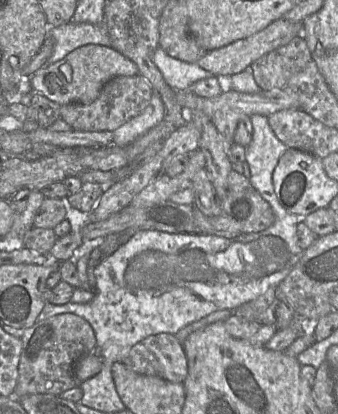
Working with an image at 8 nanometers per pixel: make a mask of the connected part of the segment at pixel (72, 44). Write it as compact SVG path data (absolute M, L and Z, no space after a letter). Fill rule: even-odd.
M71 21L58 27L48 27L47 34L54 40L54 49L46 64L55 63L87 44L111 47L111 39L105 25Z

